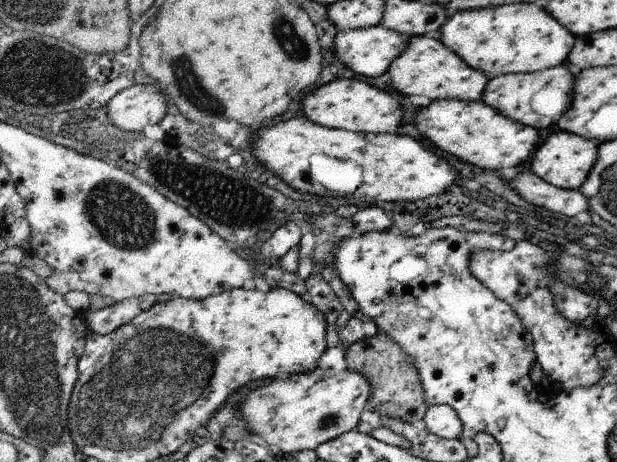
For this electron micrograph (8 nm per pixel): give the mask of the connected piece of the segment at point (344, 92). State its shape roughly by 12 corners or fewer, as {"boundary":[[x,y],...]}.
{"boundary":[[337,78],[298,106],[316,124],[396,133],[398,100],[354,78]]}

